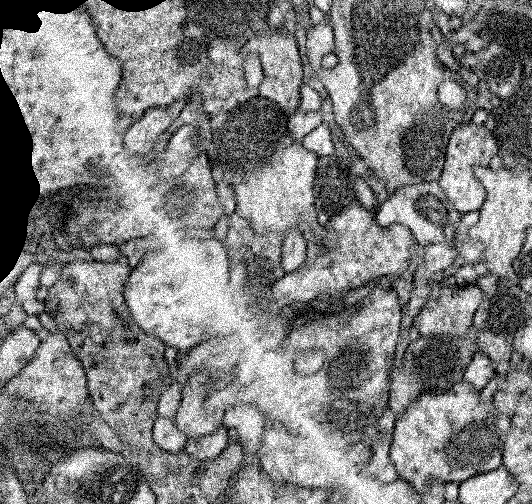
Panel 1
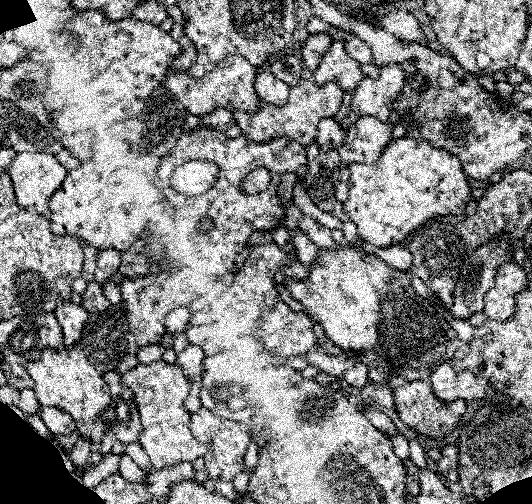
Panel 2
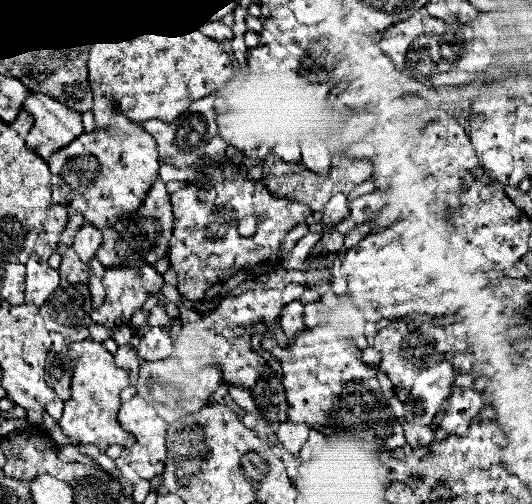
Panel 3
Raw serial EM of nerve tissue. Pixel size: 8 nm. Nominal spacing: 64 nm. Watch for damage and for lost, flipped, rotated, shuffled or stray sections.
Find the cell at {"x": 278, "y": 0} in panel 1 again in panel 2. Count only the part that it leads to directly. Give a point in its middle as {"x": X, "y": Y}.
{"x": 448, "y": 468}

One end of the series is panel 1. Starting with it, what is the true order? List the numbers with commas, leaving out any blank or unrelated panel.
1, 3, 2

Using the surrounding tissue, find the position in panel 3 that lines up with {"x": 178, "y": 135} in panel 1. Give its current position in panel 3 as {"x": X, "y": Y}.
{"x": 431, "y": 413}

